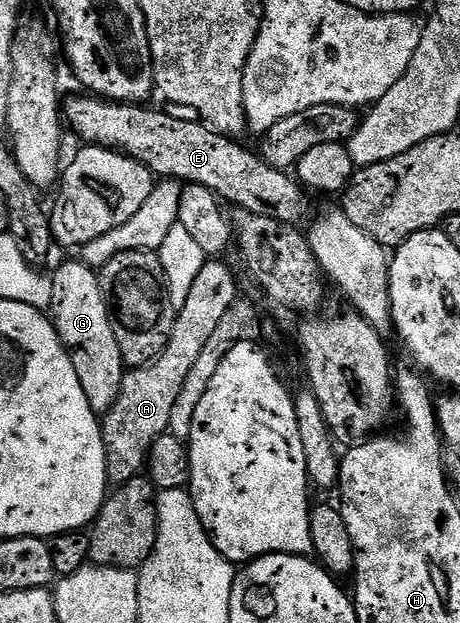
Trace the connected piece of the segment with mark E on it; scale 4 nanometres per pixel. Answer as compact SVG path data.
M79 93L79 94L80 95L74 96L73 99L65 98L63 100L62 115L63 115L63 118L66 120L67 126L70 128L70 131L71 131L70 126L72 126L73 133L76 134L78 138L84 139L84 140L80 140L80 141L83 141L85 144L95 145L95 146L98 146L98 147L110 147L114 151L121 151L123 153L123 155L129 155L129 157L131 157L132 159L137 159L138 162L140 162L142 165L146 165L149 169L151 169L151 171L153 173L153 176L159 177L160 179L175 179L175 180L179 181L181 184L184 184L184 185L187 185L189 183L197 183L198 185L202 185L208 191L214 192L214 194L216 194L216 196L218 198L220 198L225 204L231 205L233 208L246 209L246 210L249 210L250 213L261 214L262 217L274 218L275 221L291 223L293 225L304 225L304 224L307 224L309 222L310 216L308 217L308 214L310 214L311 211L312 211L312 203L311 203L310 200L308 200L308 198L310 198L309 192L307 190L305 190L305 188L301 187L299 182L297 182L297 180L295 178L293 178L293 176L291 174L289 174L288 171L279 171L277 167L272 167L267 162L265 162L265 160L259 154L257 154L257 152L256 152L256 155L255 155L254 152L247 151L247 149L244 148L242 144L235 143L235 141L232 140L232 139L235 139L235 138L229 137L227 134L221 133L219 131L214 131L214 130L212 130L211 127L205 125L203 122L197 121L195 118L192 118L193 120L192 119L179 119L178 116L167 115L167 113L164 112L164 111L151 111L151 109L148 108L148 105L131 105L131 104L127 104L127 103L113 103L113 102L104 100L100 97L91 97L91 96L88 96L88 95L82 94L82 93Z

